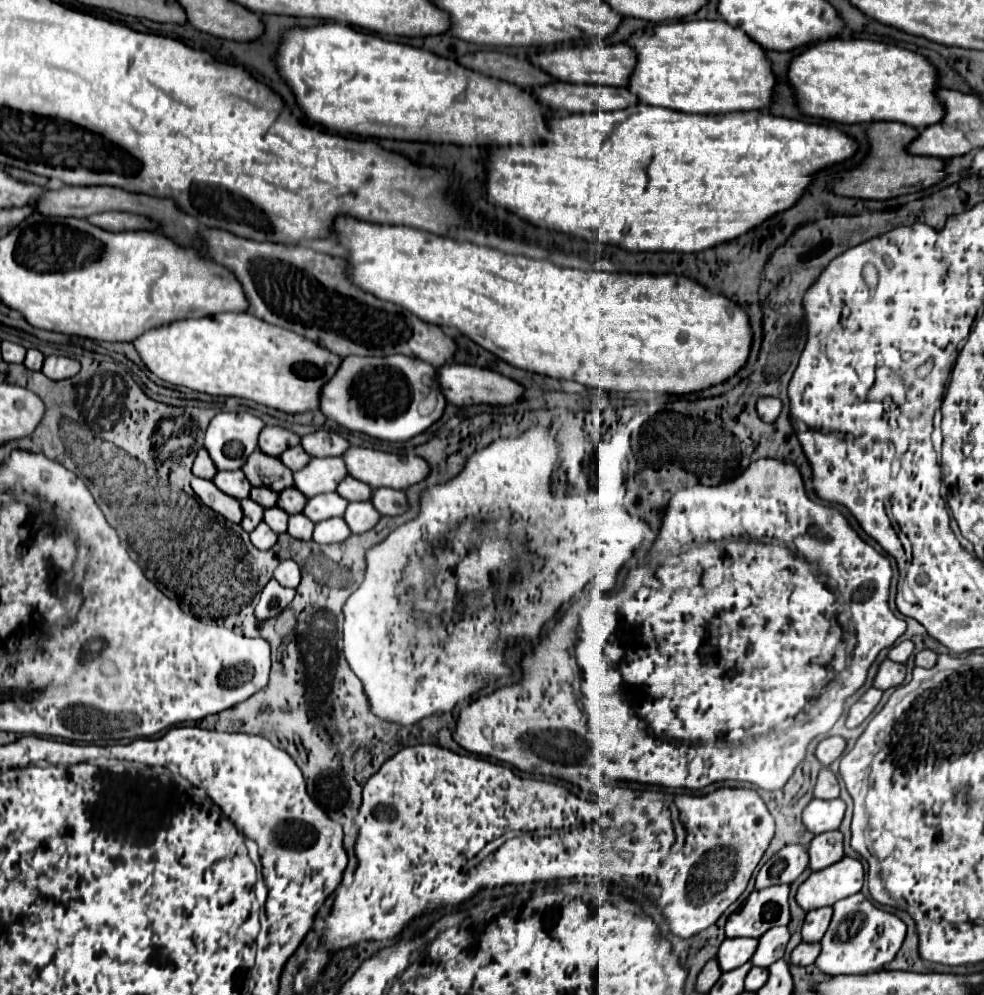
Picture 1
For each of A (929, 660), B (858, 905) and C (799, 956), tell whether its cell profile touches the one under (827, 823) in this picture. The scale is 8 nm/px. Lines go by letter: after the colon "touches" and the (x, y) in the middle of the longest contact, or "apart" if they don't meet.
A: apart
B: apart
C: apart

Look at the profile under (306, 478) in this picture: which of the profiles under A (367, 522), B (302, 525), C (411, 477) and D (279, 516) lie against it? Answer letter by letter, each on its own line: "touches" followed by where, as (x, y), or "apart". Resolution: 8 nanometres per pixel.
A: apart
B: apart
C: touches (346, 465)
D: apart

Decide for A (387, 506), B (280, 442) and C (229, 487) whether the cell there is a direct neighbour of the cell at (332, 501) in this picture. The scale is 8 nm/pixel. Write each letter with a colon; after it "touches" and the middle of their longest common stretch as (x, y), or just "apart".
A: apart
B: apart
C: apart

